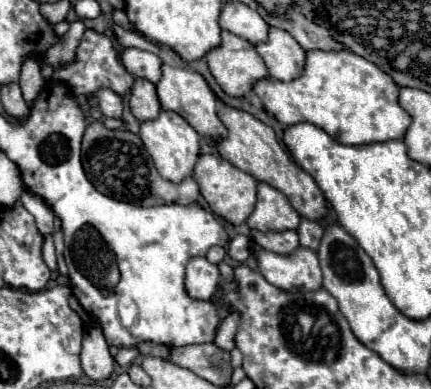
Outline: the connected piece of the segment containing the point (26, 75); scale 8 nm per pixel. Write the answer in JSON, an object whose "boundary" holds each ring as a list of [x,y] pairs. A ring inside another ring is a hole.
{"boundary":[[[28,59],[22,65],[22,75],[20,75],[20,89],[22,89],[24,101],[28,107],[32,107],[32,103],[40,95],[42,87],[46,87],[46,79],[40,73],[40,65],[34,59]]]}

